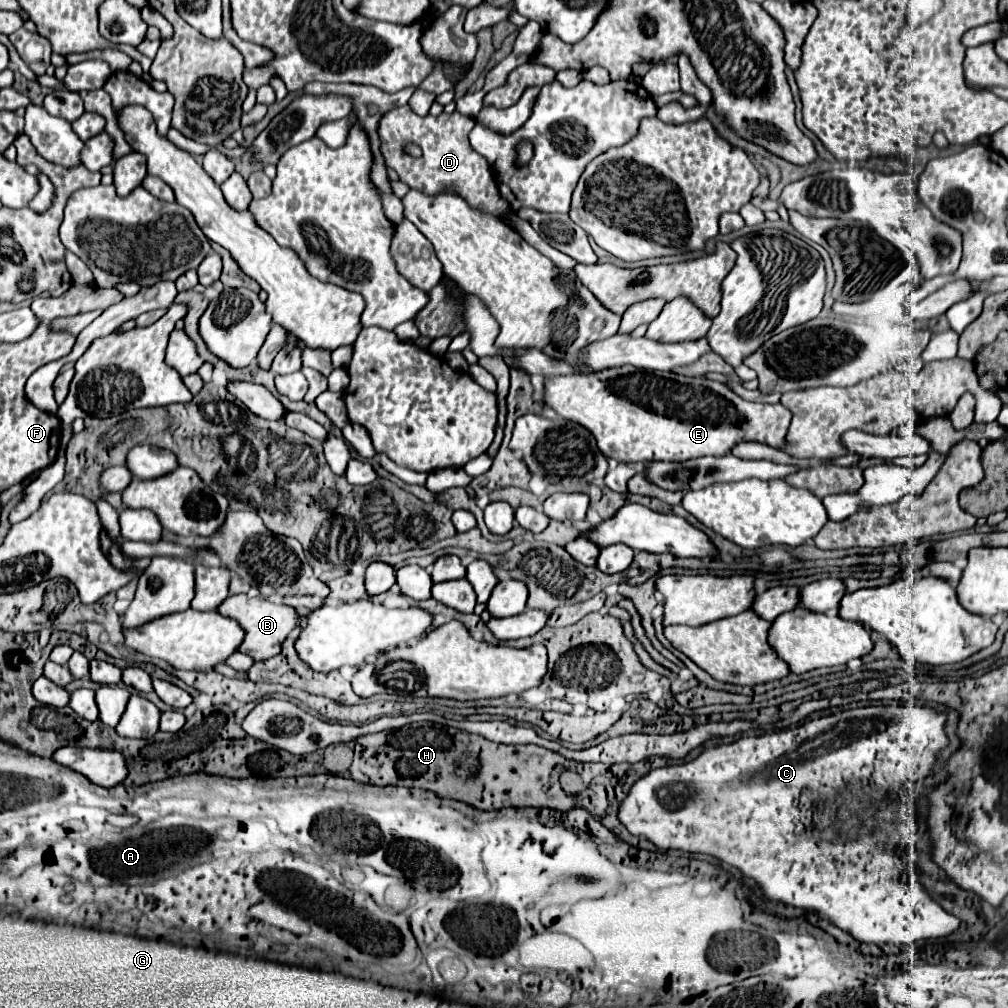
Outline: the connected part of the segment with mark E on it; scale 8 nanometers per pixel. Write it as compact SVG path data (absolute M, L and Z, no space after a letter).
M618 367L618 369L606 369L606 371L586 373L586 375L580 373L580 375L548 377L548 379L544 379L542 401L544 401L544 405L552 407L560 417L564 417L568 421L574 421L574 423L580 423L582 427L590 429L592 435L596 437L598 449L606 457L618 459L622 463L630 463L630 461L644 461L644 463L646 461L686 461L686 459L696 459L696 457L704 457L704 455L718 457L718 455L730 453L730 449L740 441L760 441L760 443L766 443L770 447L780 449L784 445L784 437L786 437L786 431L790 427L790 421L792 421L792 413L782 403L776 403L776 405L752 403L752 401L746 401L746 399L738 397L736 393L732 393L724 383L718 383L718 381L712 381L712 379L706 379L706 377L682 377L682 375L676 375L676 373L670 373L670 371L646 371L646 369L636 369L636 367Z

